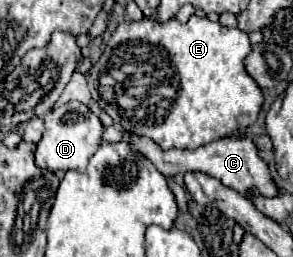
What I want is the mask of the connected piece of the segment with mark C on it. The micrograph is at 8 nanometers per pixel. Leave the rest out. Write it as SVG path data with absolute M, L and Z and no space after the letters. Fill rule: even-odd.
M128 134L128 140L132 140L132 144L136 144L136 148L140 148L140 152L144 152L144 156L148 156L148 160L164 176L180 176L186 172L204 172L208 176L218 178L222 184L228 184L228 188L236 188L236 192L240 192L244 196L248 196L248 192L244 192L244 188L252 188L252 184L256 184L256 188L260 188L260 192L272 192L274 180L270 176L270 170L268 170L266 162L258 156L258 150L250 138L218 138L196 150L168 150L168 152L160 150L160 146L152 144L152 140L144 140L140 136Z

